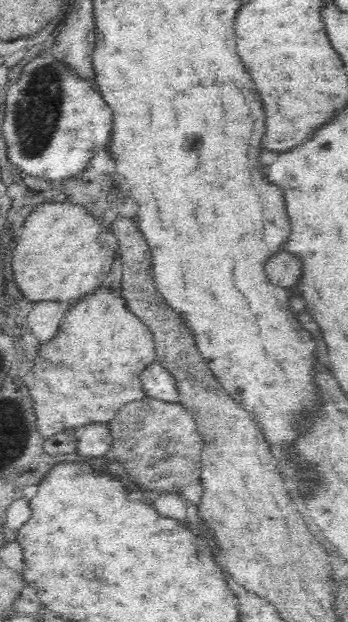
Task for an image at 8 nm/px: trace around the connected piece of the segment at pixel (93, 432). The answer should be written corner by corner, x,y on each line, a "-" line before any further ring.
89,423
77,432
78,452
82,457
96,459
106,455
106,451
112,447
113,439
109,424

